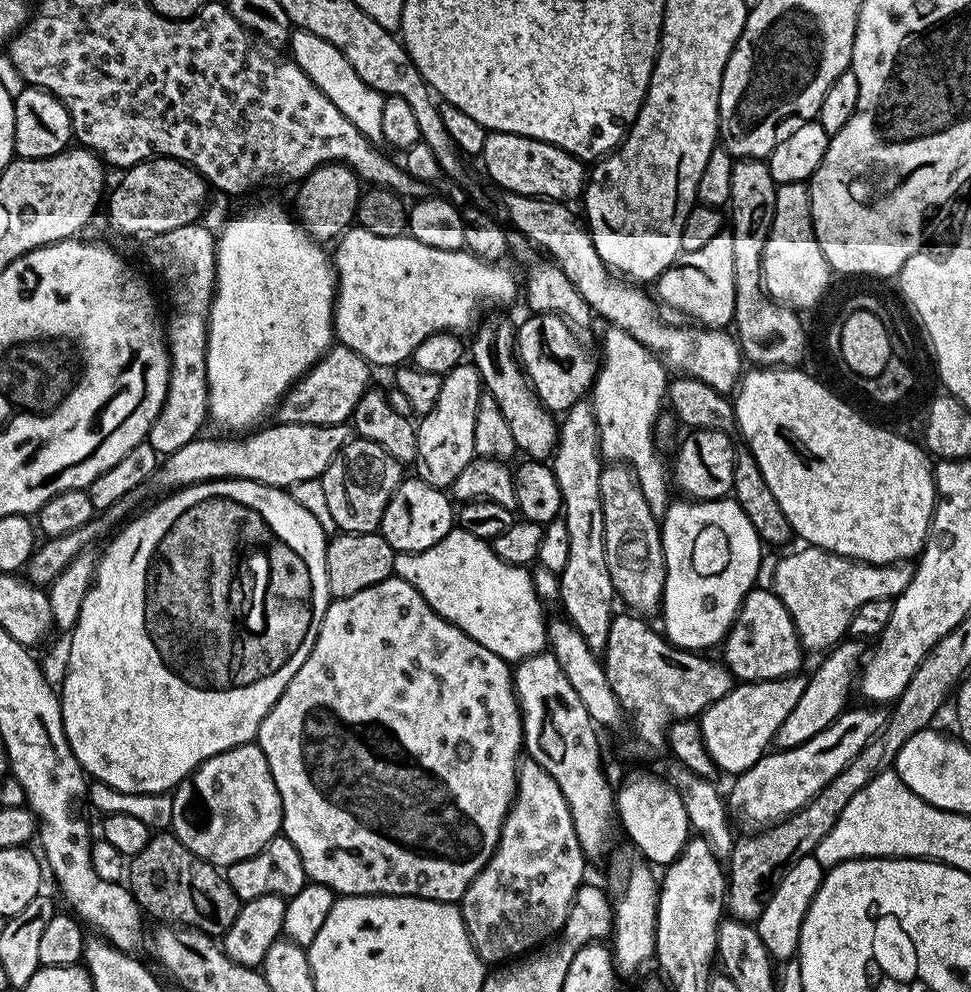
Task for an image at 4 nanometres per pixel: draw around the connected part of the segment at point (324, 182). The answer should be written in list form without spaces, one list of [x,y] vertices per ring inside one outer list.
[[[323,164],[312,171],[305,180],[299,181],[296,192],[296,208],[294,207],[295,219],[308,231],[308,235],[314,240],[321,242],[335,241],[337,237],[353,227],[356,218],[358,198],[362,191],[362,181],[352,168],[344,164]]]

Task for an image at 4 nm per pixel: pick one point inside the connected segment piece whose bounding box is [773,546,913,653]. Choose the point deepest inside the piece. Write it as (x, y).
(821, 590)

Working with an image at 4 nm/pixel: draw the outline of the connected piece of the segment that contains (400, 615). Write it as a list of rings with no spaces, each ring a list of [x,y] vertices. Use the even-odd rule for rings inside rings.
[[[393,574],[374,586],[366,586],[366,590],[358,590],[358,594],[350,594],[341,600],[333,599],[329,603],[306,662],[302,662],[302,666],[298,666],[294,678],[290,678],[290,682],[282,690],[282,694],[274,702],[274,706],[266,714],[264,721],[260,723],[258,743],[262,754],[266,754],[266,762],[270,766],[274,786],[278,786],[282,814],[284,815],[282,835],[290,838],[290,842],[294,842],[294,850],[298,850],[298,854],[302,854],[302,866],[311,883],[326,886],[340,896],[417,896],[427,900],[437,900],[443,904],[456,904],[466,894],[466,886],[470,886],[470,882],[484,869],[486,862],[490,862],[500,841],[504,820],[508,817],[509,810],[512,809],[512,802],[516,798],[518,765],[521,763],[522,749],[524,748],[524,721],[520,718],[520,703],[516,700],[514,672],[509,661],[498,658],[498,654],[494,654],[490,650],[486,650],[486,646],[474,642],[474,638],[470,638],[470,634],[466,634],[458,626],[454,626],[449,620],[439,616],[428,605],[426,598],[422,598],[422,594],[418,594],[418,590],[414,590],[414,586],[410,586],[410,582]]]

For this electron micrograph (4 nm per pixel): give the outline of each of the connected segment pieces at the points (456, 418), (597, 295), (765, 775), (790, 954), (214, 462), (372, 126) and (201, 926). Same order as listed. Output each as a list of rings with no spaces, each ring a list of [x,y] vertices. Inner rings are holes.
[[[462,362],[442,377],[434,410],[430,410],[416,424],[418,450],[414,461],[415,475],[430,486],[451,489],[454,478],[466,470],[476,456],[474,446],[474,420],[482,393],[480,375],[470,362]]]
[[[504,192],[501,197],[500,204],[504,207],[505,218],[512,223],[511,227],[523,234],[528,239],[529,245],[536,247],[537,244],[542,251],[549,252],[549,254],[544,254],[551,257],[554,263],[566,274],[566,278],[570,278],[570,282],[576,287],[578,294],[582,294],[582,298],[586,298],[586,302],[599,319],[601,316],[602,319],[608,320],[604,322],[607,322],[611,327],[626,330],[626,334],[630,334],[630,338],[638,338],[638,342],[642,342],[642,346],[646,346],[651,352],[655,352],[673,373],[701,380],[723,394],[731,393],[739,385],[740,377],[746,368],[746,361],[740,351],[739,343],[727,331],[719,328],[693,326],[688,322],[684,322],[681,328],[676,324],[667,324],[660,317],[661,309],[658,307],[657,301],[649,293],[648,297],[640,289],[643,287],[637,286],[627,279],[617,278],[604,265],[602,258],[598,258],[598,250],[594,250],[592,233],[582,223],[581,217],[577,213],[576,217],[568,209],[571,207],[565,201],[543,200],[541,196],[527,196],[513,192]]]
[[[880,706],[868,708],[849,707],[834,722],[830,722],[830,726],[826,726],[826,730],[814,734],[814,738],[793,748],[769,751],[758,762],[754,762],[754,766],[750,766],[750,770],[739,773],[733,779],[736,781],[732,784],[732,793],[727,793],[727,807],[733,813],[736,811],[737,818],[742,823],[749,824],[749,829],[752,830],[767,828],[770,824],[777,824],[778,821],[793,816],[798,809],[808,805],[835,776],[842,774],[842,770],[854,759],[858,750],[862,750],[862,746],[866,746],[866,742],[870,742],[880,733],[886,719],[885,709]]]
[[[814,854],[803,856],[788,865],[788,869],[772,889],[762,914],[754,922],[754,927],[758,938],[762,938],[762,946],[766,946],[773,961],[787,962],[799,953],[802,922],[806,918],[806,910],[810,910],[810,902],[814,902],[814,894],[818,894],[822,886],[825,871]]]
[[[272,422],[269,428],[257,427],[249,431],[245,440],[240,438],[224,438],[228,440],[204,440],[197,438],[186,442],[182,450],[174,450],[169,456],[163,457],[156,473],[151,476],[150,484],[162,488],[164,492],[177,488],[187,488],[189,484],[201,484],[207,480],[249,480],[266,486],[291,490],[298,482],[319,480],[324,475],[326,466],[353,439],[354,429],[351,423],[342,424],[281,424]]]
[[[299,30],[291,33],[291,48],[291,59],[295,60],[296,65],[319,86],[322,94],[326,94],[326,98],[330,98],[330,102],[334,102],[334,106],[338,106],[338,110],[342,110],[342,114],[346,114],[346,118],[350,118],[350,122],[354,122],[354,126],[358,126],[358,130],[362,130],[364,137],[373,142],[383,141],[382,106],[384,97],[370,86],[366,86],[366,82],[362,82],[362,78],[358,78],[358,74],[354,74],[354,66],[350,66],[350,62],[346,62],[346,58],[339,50],[330,46],[330,42],[326,42],[322,38]]]
[[[160,830],[146,842],[142,854],[131,857],[126,884],[136,903],[149,917],[172,926],[196,928],[210,937],[223,937],[240,913],[241,900],[230,890],[227,875],[216,865],[198,858],[175,834]]]

